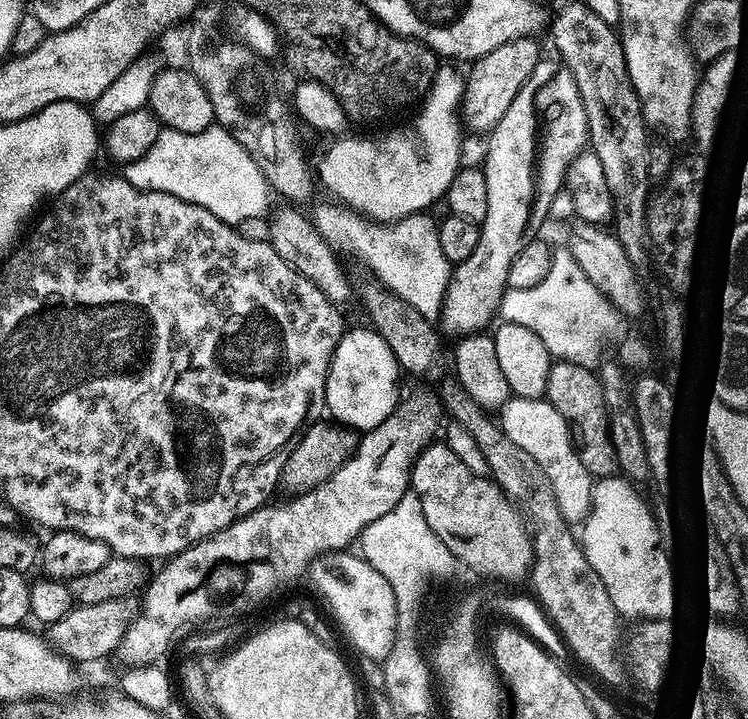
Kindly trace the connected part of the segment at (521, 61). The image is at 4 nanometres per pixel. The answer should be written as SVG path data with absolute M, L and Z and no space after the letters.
M523 36L517 40L506 42L490 54L480 56L471 61L469 72L466 72L463 96L458 107L458 116L463 127L468 127L472 132L487 134L492 127L506 114L506 106L514 102L516 91L525 87L533 79L534 66L542 58L539 39L531 36Z

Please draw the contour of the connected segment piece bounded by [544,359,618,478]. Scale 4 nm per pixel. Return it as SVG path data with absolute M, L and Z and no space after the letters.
M557 359L546 378L544 396L566 418L572 429L575 443L582 458L582 466L593 478L615 476L618 472L616 451L612 445L613 429L608 428L608 412L604 387L599 375L591 368L584 368L574 362Z

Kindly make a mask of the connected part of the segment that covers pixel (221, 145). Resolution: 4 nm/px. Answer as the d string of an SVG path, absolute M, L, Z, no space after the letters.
M213 126L186 134L164 128L142 158L123 165L122 175L135 188L147 192L174 194L191 204L202 206L222 222L237 226L245 218L264 216L270 197L268 180L250 154L224 128Z

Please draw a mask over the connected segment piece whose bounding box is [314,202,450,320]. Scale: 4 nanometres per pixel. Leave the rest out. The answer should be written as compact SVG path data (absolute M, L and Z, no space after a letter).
M331 203L317 206L316 216L314 215L316 229L333 241L341 240L346 247L353 248L372 267L375 279L388 291L405 304L414 306L418 314L429 320L435 319L450 275L448 259L442 254L442 246L438 242L437 221L432 221L424 212L415 212L403 220L387 224L369 220L367 216L362 216L347 206Z

